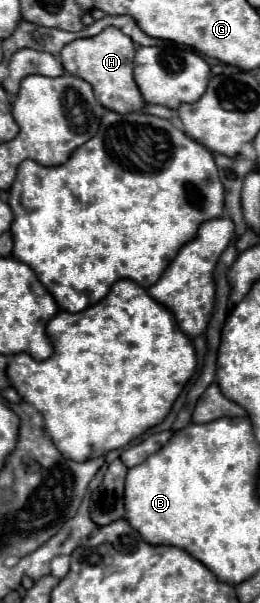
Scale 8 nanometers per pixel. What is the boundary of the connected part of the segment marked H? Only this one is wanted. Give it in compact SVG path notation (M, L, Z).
M107 27L95 37L77 39L63 47L61 51L61 63L67 73L73 73L75 77L85 79L93 85L97 101L109 111L115 113L131 113L141 111L145 107L145 101L141 97L141 91L133 79L133 57L135 57L137 45L131 37L121 33L117 27Z

